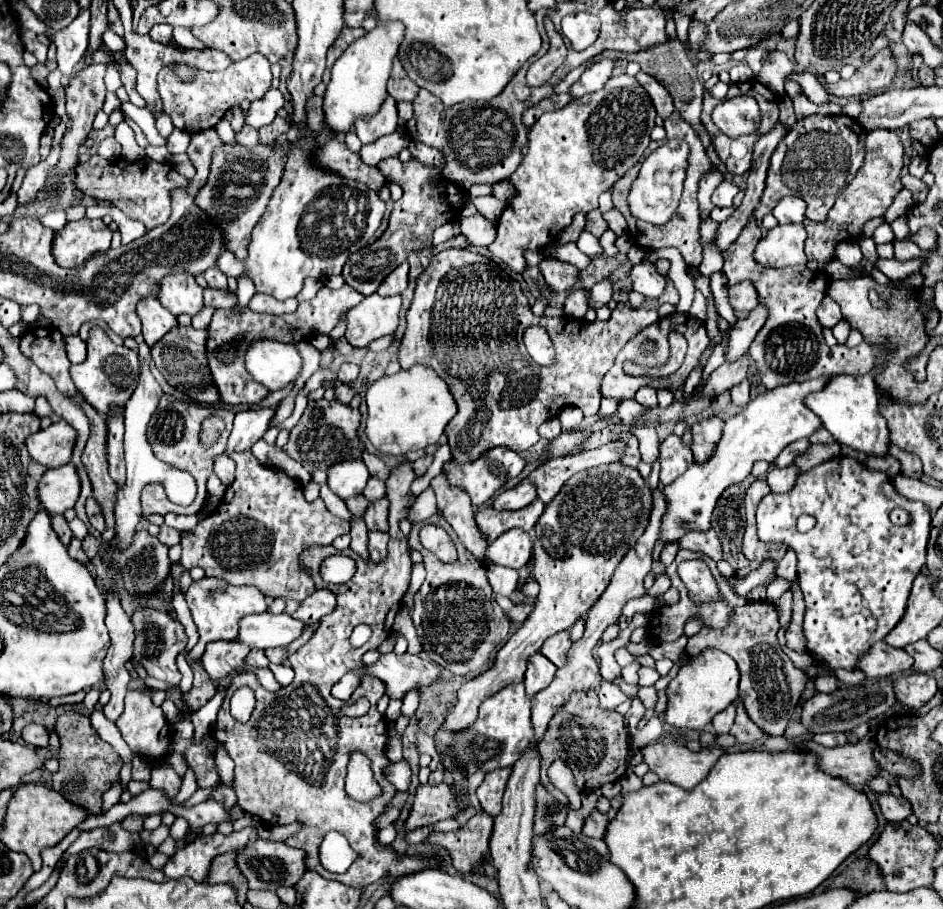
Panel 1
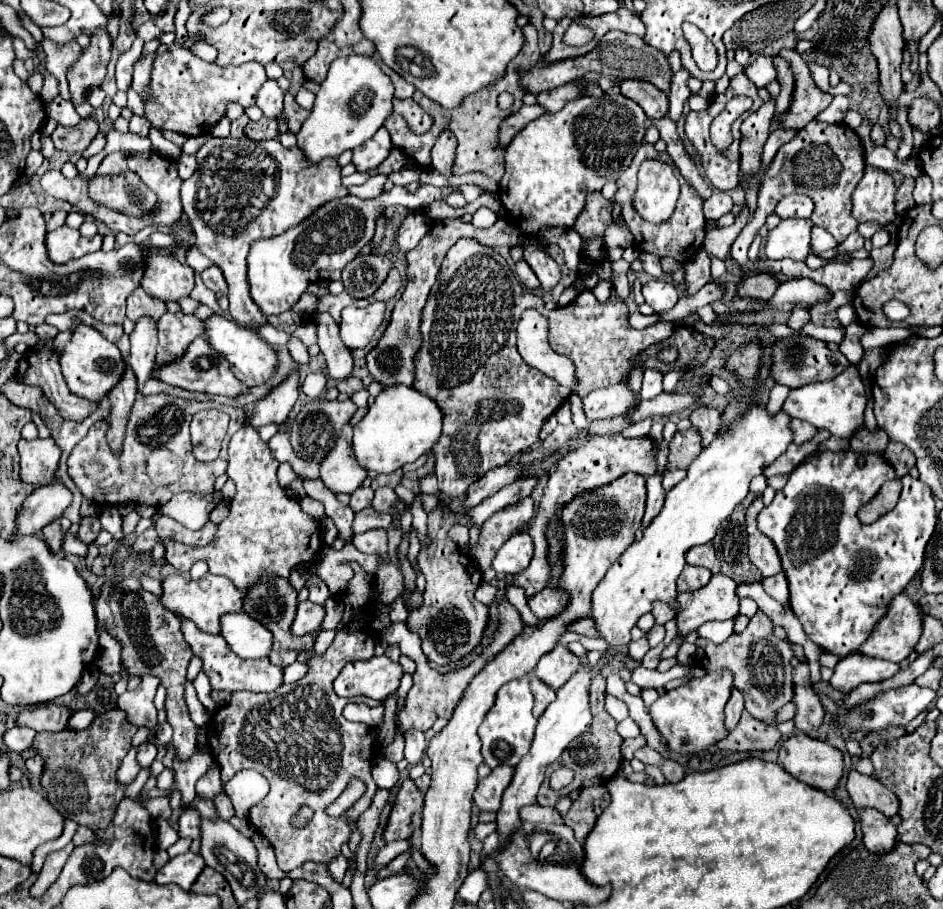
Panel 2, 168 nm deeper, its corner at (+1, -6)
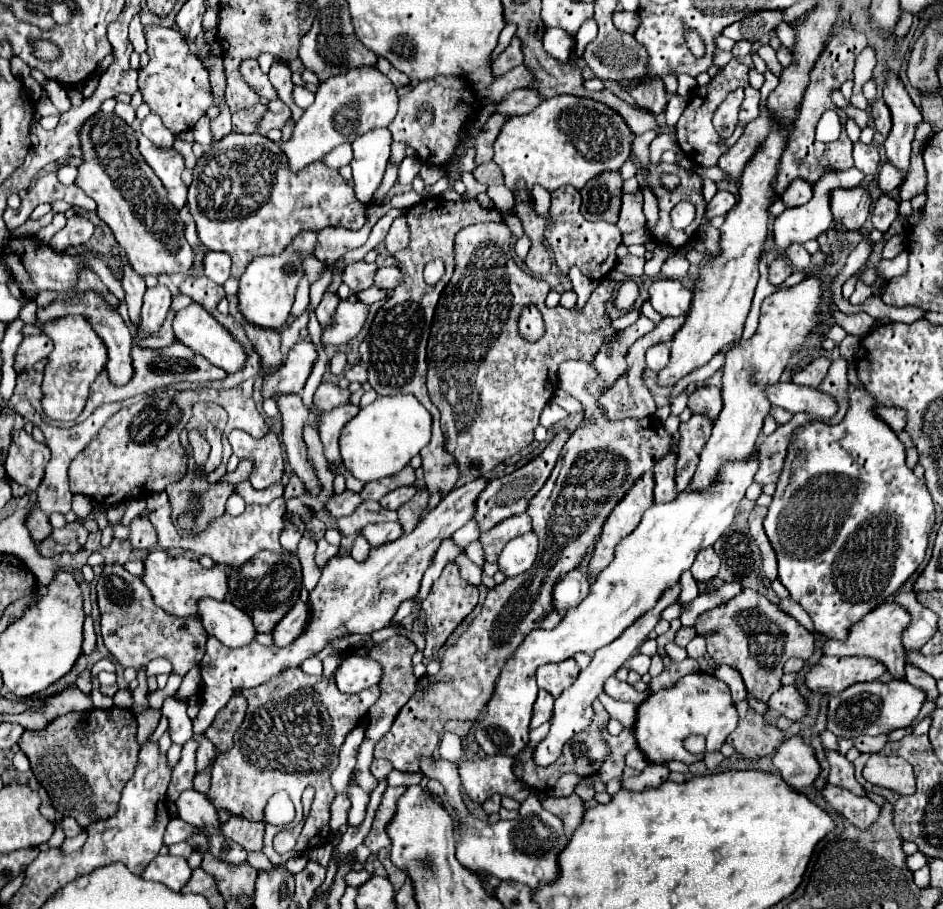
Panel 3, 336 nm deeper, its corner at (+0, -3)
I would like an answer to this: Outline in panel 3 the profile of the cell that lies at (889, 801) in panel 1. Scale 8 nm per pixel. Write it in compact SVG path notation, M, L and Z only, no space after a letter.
M826 749L826 759L830 763L830 775L828 781L832 785L840 785L848 791L852 791L854 795L864 795L866 791L862 789L862 785L854 779L854 765L840 753Z

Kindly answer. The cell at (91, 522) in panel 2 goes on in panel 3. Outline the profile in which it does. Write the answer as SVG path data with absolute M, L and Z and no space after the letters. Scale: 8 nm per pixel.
M68 523L62 529L54 529L50 537L46 537L46 543L40 543L38 551L40 555L54 557L58 553L76 553L84 547L88 539L88 531L80 523Z

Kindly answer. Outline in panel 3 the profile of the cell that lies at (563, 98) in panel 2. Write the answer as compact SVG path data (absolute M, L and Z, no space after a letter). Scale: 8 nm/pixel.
M516 89L514 93L508 93L498 105L496 105L496 113L502 115L526 115L530 113L536 105L540 103L540 97L534 89Z

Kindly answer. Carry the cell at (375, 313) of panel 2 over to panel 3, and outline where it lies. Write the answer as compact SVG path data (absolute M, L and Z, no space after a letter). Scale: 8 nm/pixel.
M340 301L332 323L328 327L322 327L322 343L324 345L342 345L348 343L352 337L356 337L366 321L368 305L364 303L350 303Z

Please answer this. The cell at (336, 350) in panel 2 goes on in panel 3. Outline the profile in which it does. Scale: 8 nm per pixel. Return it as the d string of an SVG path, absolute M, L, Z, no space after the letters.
M324 291L324 297L322 297L320 305L316 307L316 315L318 315L320 325L328 325L328 323L332 321L330 317L334 315L334 311L336 311L338 303L340 303L338 293L334 293L334 291Z

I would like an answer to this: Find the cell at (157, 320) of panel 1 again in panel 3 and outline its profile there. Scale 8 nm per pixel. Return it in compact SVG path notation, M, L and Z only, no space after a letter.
M130 265L124 267L122 273L122 289L124 289L124 299L128 303L128 313L134 323L140 321L140 307L142 307L142 295L146 291L146 283Z

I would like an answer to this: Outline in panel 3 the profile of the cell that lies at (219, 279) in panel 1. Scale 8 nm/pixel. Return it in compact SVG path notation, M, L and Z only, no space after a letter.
M208 251L204 257L204 275L218 285L224 285L226 279L230 277L230 255L220 253L220 251Z

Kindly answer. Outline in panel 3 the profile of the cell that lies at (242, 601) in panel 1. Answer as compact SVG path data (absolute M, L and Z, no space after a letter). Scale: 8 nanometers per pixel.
M164 549L152 551L146 557L142 581L150 589L154 603L166 613L178 617L194 617L200 597L214 597L222 601L228 593L228 569L224 565L214 565L212 569L206 569L194 557L172 557Z

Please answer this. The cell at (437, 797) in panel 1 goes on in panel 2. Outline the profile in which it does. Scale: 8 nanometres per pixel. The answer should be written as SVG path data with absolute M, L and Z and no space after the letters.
M407 778L397 794L397 802L391 810L383 840L391 842L411 838L411 834L417 828L421 828L421 804L423 804L421 790L415 786L411 778Z

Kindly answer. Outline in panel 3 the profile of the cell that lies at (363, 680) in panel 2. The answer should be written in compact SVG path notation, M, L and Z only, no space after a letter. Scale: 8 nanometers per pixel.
M358 655L344 657L334 671L336 687L342 693L358 693L370 685L380 683L380 677L382 677L382 667L374 659Z

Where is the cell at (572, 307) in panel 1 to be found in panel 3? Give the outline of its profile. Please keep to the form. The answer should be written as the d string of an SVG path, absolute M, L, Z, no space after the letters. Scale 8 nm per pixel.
M606 171L594 177L588 185L580 189L582 215L586 219L602 219L606 223L616 223L620 211L622 183L624 181L620 177L620 171Z

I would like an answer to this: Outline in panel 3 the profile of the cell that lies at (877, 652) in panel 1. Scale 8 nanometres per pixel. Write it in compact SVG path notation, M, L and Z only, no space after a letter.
M822 655L804 675L804 683L814 693L836 695L854 683L876 681L886 671L880 661L868 657L828 657Z

